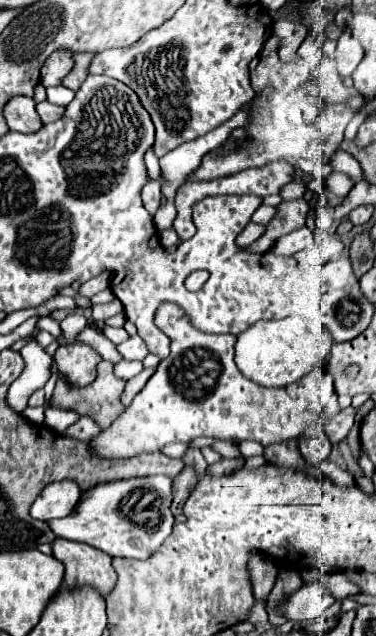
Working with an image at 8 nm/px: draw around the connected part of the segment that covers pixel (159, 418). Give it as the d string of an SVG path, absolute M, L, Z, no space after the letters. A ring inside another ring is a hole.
M163 303L157 309L155 325L171 339L171 353L157 365L153 377L135 395L125 413L109 429L89 439L91 455L105 459L133 457L157 451L171 441L193 441L197 437L237 437L239 441L253 439L271 445L299 437L321 413L321 369L311 371L301 381L287 387L259 387L235 367L235 335L211 335L199 331L191 325L187 313L175 303Z

